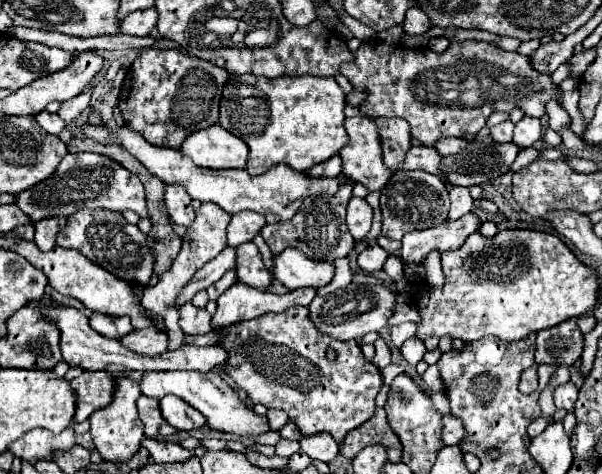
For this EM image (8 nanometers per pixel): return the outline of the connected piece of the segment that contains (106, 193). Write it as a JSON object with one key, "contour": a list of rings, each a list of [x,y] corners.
{"contour":[[[68,153],[62,163],[58,165],[56,173],[46,181],[38,183],[36,187],[18,195],[16,203],[30,219],[36,223],[40,219],[52,215],[72,215],[78,209],[110,209],[110,211],[124,211],[132,209],[140,217],[148,217],[146,211],[146,195],[144,185],[136,175],[126,171],[122,165],[112,161],[106,155],[98,153]]]}

